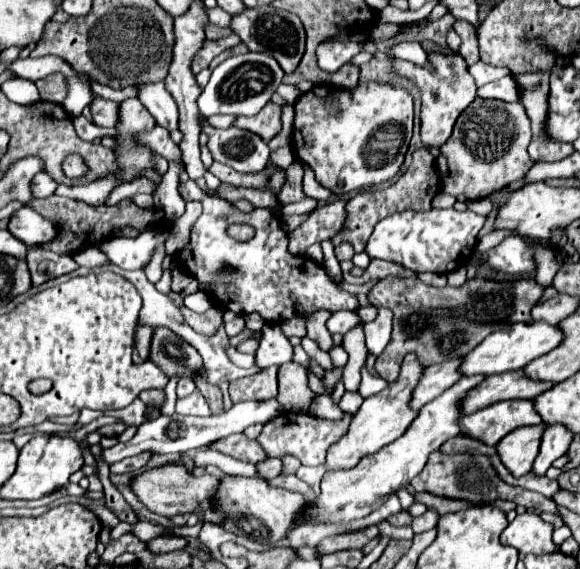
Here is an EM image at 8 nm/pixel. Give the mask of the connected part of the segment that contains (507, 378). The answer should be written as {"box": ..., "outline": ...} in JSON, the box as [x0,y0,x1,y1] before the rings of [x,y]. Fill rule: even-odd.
{"box":[462,370,554,414],"outline":[[[524,370],[488,376],[482,384],[472,388],[472,392],[462,400],[462,412],[464,414],[476,412],[480,408],[486,408],[502,400],[514,400],[514,398],[532,400],[538,394],[550,390],[552,386],[554,382],[542,382],[542,380],[532,380],[524,376]]]}

